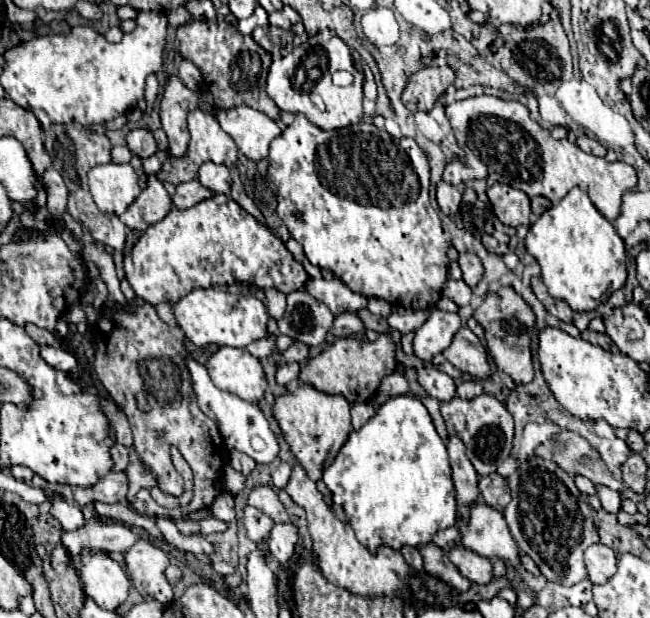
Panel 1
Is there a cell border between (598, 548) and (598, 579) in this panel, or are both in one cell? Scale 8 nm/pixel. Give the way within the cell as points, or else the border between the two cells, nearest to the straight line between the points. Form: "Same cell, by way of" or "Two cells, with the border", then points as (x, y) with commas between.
Same cell, by way of (598, 564)

